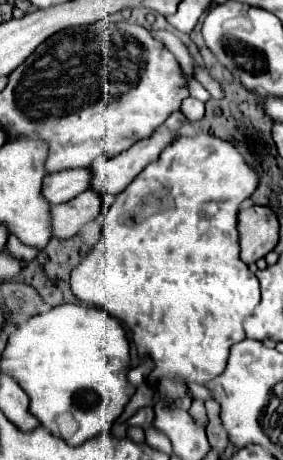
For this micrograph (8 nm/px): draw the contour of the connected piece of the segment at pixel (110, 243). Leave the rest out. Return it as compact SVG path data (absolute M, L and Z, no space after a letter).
M179 134L169 146L163 148L163 152L159 154L159 158L151 164L147 164L141 174L115 198L115 202L111 204L111 208L105 212L105 224L103 224L103 234L99 244L95 246L93 252L89 252L81 264L77 268L73 268L71 272L71 290L73 294L91 306L99 306L103 310L107 310L113 318L117 318L119 322L123 322L131 334L133 334L133 342L137 346L137 356L141 362L145 362L147 358L153 360L153 370L147 376L149 384L157 384L159 380L167 378L173 382L193 382L193 384L207 384L213 378L217 378L225 366L227 366L227 358L231 352L231 346L245 340L245 330L243 330L243 318L245 314L251 314L251 310L255 310L255 306L259 304L259 280L255 278L255 274L251 274L251 270L247 268L247 264L243 264L239 260L239 244L237 244L237 210L239 204L249 198L253 194L253 190L257 188L257 178L255 178L255 170L251 170L243 156L229 144L223 142L215 136L209 134L195 134L195 136L183 136Z

